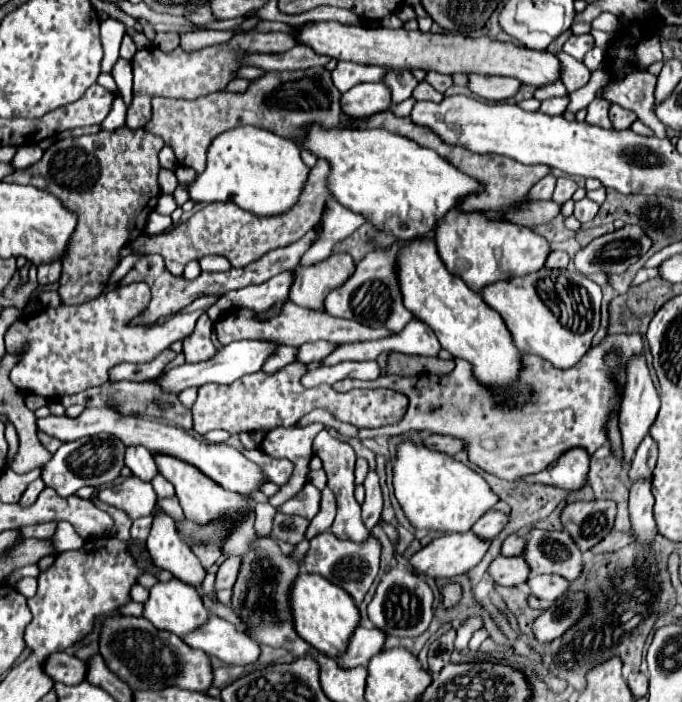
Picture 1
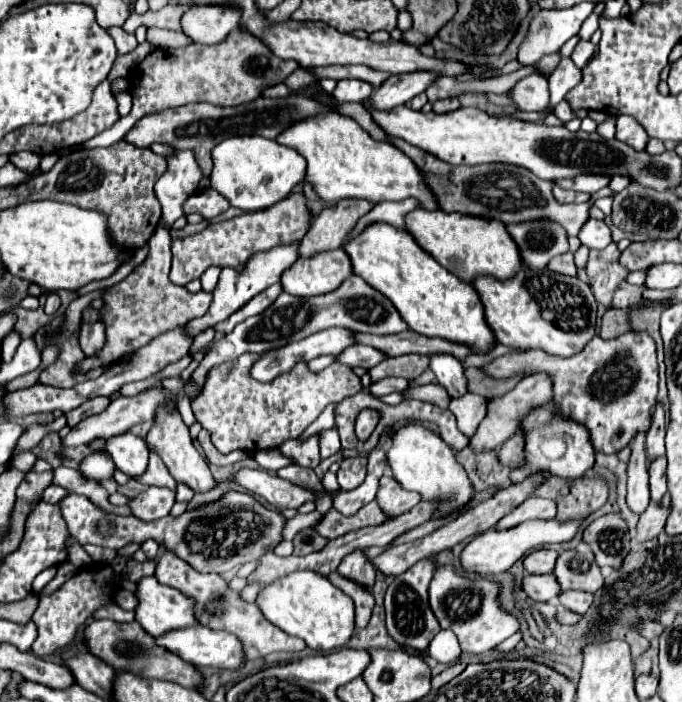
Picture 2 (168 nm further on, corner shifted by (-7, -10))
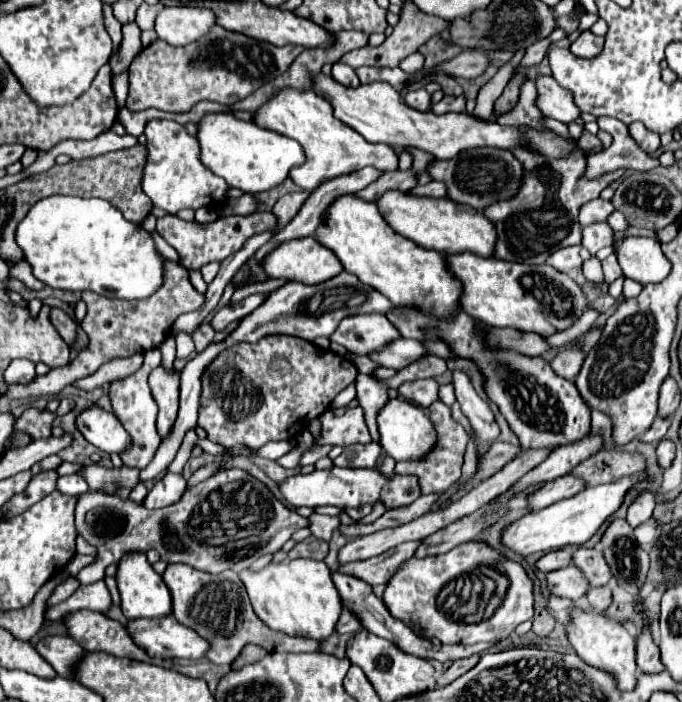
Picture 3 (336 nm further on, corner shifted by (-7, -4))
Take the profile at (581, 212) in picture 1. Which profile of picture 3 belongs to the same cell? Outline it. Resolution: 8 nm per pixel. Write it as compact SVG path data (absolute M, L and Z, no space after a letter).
M592 223L582 229L582 245L590 251L590 255L596 255L602 247L608 247L614 243L612 229L608 223Z

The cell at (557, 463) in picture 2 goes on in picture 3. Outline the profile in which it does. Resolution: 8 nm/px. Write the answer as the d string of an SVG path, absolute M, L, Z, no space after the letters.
M392 309L388 319L400 335L408 339L424 337L426 329L444 329L444 337L452 341L456 353L460 353L460 357L474 359L486 375L486 393L498 405L510 429L518 435L522 451L556 449L582 441L590 435L590 409L580 401L572 381L556 377L550 365L542 359L532 359L518 353L488 353L486 345L480 345L480 333L474 329L476 321L472 321L466 313L460 313L452 321L432 321L432 317L424 317L424 313L416 313L414 309Z

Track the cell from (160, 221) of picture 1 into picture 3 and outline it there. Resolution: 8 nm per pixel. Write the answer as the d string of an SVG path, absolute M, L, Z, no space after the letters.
M150 121L146 125L146 147L148 161L144 167L142 189L152 199L154 207L160 207L168 213L178 213L184 207L222 207L226 203L228 185L224 179L216 177L202 161L200 161L200 145L198 141L186 133L186 129L176 121Z

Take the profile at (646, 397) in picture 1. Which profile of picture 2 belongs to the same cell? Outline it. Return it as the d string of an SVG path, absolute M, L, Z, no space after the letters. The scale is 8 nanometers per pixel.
M638 433L630 447L632 455L628 461L628 493L626 503L628 509L636 515L642 515L650 503L650 489L648 489L648 465L646 465L646 453L644 453L644 433Z

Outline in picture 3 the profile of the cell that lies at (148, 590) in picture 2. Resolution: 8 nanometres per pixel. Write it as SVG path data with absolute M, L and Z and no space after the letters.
M144 553L124 555L118 563L118 589L122 597L122 613L128 619L154 619L154 617L166 617L172 613L172 595L162 577L152 569L152 565L146 561Z

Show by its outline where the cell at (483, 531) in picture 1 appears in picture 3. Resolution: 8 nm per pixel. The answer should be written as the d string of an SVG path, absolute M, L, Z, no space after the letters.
M560 477L560 479L554 479L554 481L548 481L544 487L532 491L526 501L528 501L528 511L540 511L540 509L546 509L550 505L554 505L556 501L562 501L566 497L572 497L576 495L578 491L584 489L584 483L582 481L576 481L576 477Z

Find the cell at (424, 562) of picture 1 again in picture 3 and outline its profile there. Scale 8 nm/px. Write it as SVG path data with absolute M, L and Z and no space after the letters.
M644 473L640 475L632 475L632 477L622 477L620 481L608 483L608 485L598 485L592 489L584 489L580 493L576 493L570 499L558 501L556 505L546 507L544 511L536 511L536 513L528 513L520 519L516 519L514 523L506 525L500 533L500 545L508 551L514 551L516 555L530 555L534 551L554 551L566 545L582 545L584 541L588 541L598 527L604 523L606 517L610 517L622 503L624 493L644 481Z

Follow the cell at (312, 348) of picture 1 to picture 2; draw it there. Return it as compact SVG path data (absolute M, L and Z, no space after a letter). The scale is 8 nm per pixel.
M352 345L348 347L348 351L344 349L340 353L340 357L336 357L338 361L346 363L348 367L364 367L364 369L372 369L376 367L380 361L388 359L388 355L384 355L378 349L372 349L368 345Z

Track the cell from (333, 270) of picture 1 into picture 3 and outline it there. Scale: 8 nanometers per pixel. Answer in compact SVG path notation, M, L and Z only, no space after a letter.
M302 237L302 239L288 241L288 243L280 245L276 251L272 251L264 259L264 271L272 279L300 281L304 285L318 285L318 283L328 281L328 279L336 277L338 273L342 273L344 267L342 267L342 263L336 259L336 255L328 247L318 243L314 237Z

